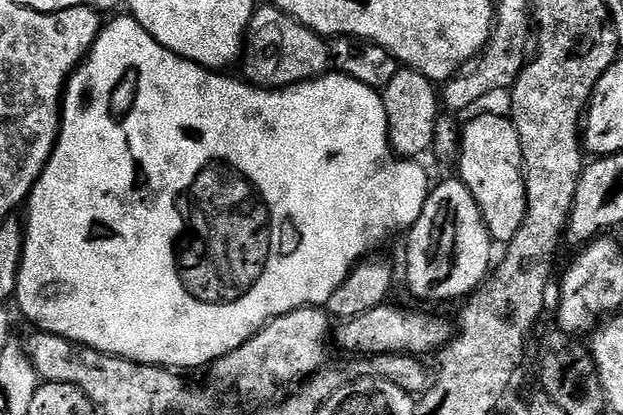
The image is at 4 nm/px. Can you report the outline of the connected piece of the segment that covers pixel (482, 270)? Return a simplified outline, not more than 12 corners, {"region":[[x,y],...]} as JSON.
{"region":[[460,178],[434,187],[407,233],[421,300],[485,283],[495,245]]}

